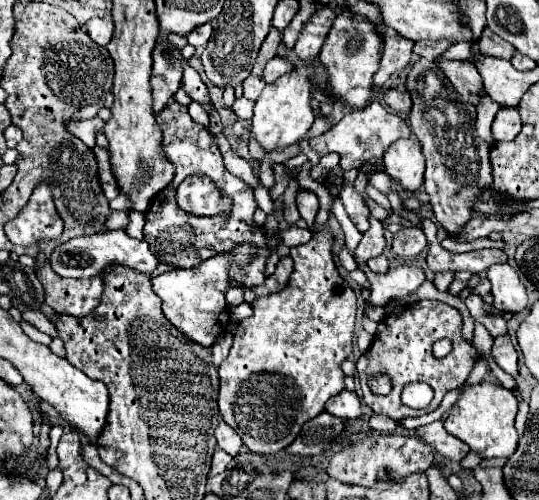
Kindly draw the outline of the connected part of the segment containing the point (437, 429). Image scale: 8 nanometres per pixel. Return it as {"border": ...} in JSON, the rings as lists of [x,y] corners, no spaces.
{"border":[[[443,418],[441,420],[435,420],[433,424],[427,424],[427,426],[421,426],[421,428],[415,428],[417,436],[421,440],[425,440],[425,444],[429,444],[431,448],[435,448],[441,456],[445,456],[447,460],[453,462],[459,462],[463,460],[463,456],[469,452],[467,444],[463,444],[461,440],[451,436],[445,428],[443,428]]]}

